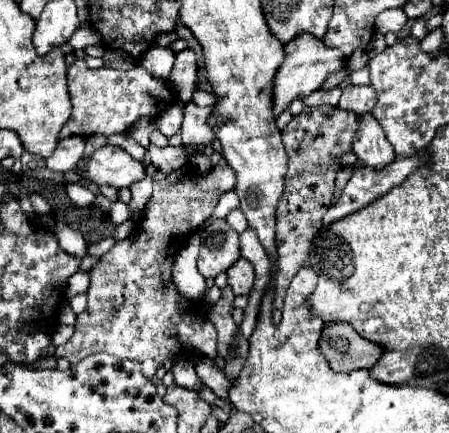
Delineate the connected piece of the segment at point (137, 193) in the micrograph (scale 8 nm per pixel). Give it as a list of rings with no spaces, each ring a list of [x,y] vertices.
[[[144,177],[142,181],[134,183],[134,187],[130,191],[132,191],[132,203],[130,203],[130,207],[134,211],[140,211],[148,203],[148,199],[152,197],[152,177]]]

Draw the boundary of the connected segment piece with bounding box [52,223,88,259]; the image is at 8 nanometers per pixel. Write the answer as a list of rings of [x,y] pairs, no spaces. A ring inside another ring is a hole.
[[[56,223],[56,227],[52,231],[56,233],[56,237],[60,241],[60,247],[64,247],[68,253],[72,253],[72,255],[76,255],[80,259],[86,257],[88,245],[86,245],[84,237],[78,231],[70,229],[66,223]]]

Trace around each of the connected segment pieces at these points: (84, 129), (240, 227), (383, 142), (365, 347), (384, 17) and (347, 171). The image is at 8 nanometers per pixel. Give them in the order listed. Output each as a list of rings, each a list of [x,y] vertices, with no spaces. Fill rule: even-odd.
[[[78,59],[74,65],[68,67],[68,89],[72,97],[72,115],[62,129],[62,137],[108,137],[114,133],[126,133],[138,119],[156,119],[166,107],[176,101],[170,81],[154,77],[140,65],[128,71],[118,71],[110,67],[90,69],[82,59]]]
[[[240,209],[230,211],[230,213],[226,215],[226,221],[228,221],[228,225],[230,225],[234,231],[238,231],[238,233],[242,233],[244,229],[248,229],[248,221],[244,219],[244,213],[242,213]]]
[[[372,115],[360,117],[360,129],[354,135],[352,151],[364,167],[372,169],[384,169],[396,159],[394,149],[388,143],[380,123]]]
[[[326,323],[320,337],[320,353],[334,371],[348,373],[354,369],[370,369],[382,355],[382,347],[360,337],[346,323]]]
[[[386,9],[376,17],[374,29],[376,29],[376,33],[382,33],[382,35],[384,33],[398,33],[406,21],[408,21],[408,17],[402,9]]]
[[[351,166],[343,167],[336,175],[336,190],[333,196],[332,204],[336,203],[339,196],[342,193],[342,190],[346,186],[350,177],[353,174],[353,170]]]

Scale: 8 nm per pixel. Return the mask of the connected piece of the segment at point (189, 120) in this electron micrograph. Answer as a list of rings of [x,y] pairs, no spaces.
[[[186,103],[184,123],[182,123],[182,145],[198,151],[216,139],[212,127],[208,123],[210,115],[212,115],[212,111],[208,111],[208,107],[198,107],[194,103]]]

